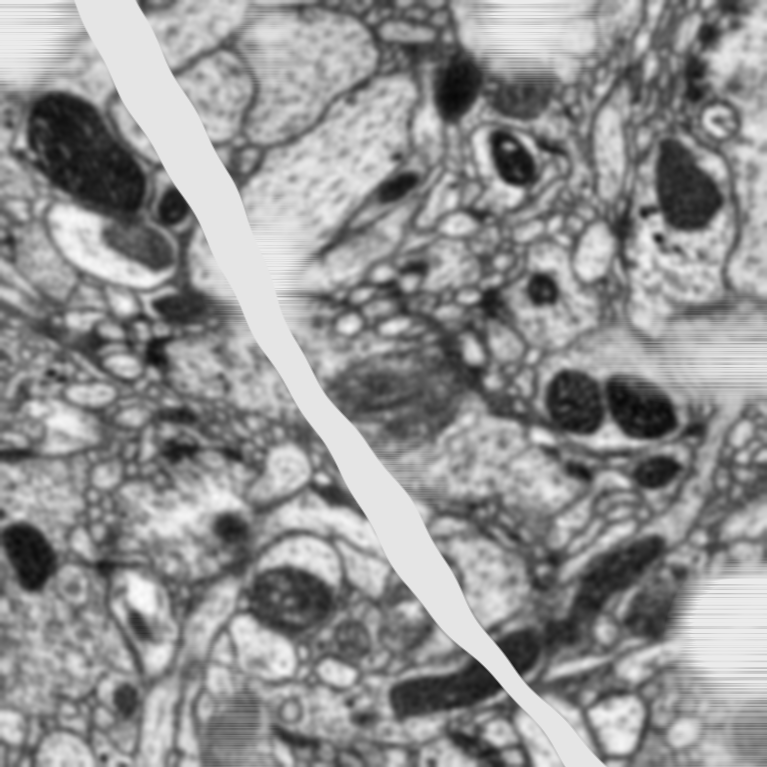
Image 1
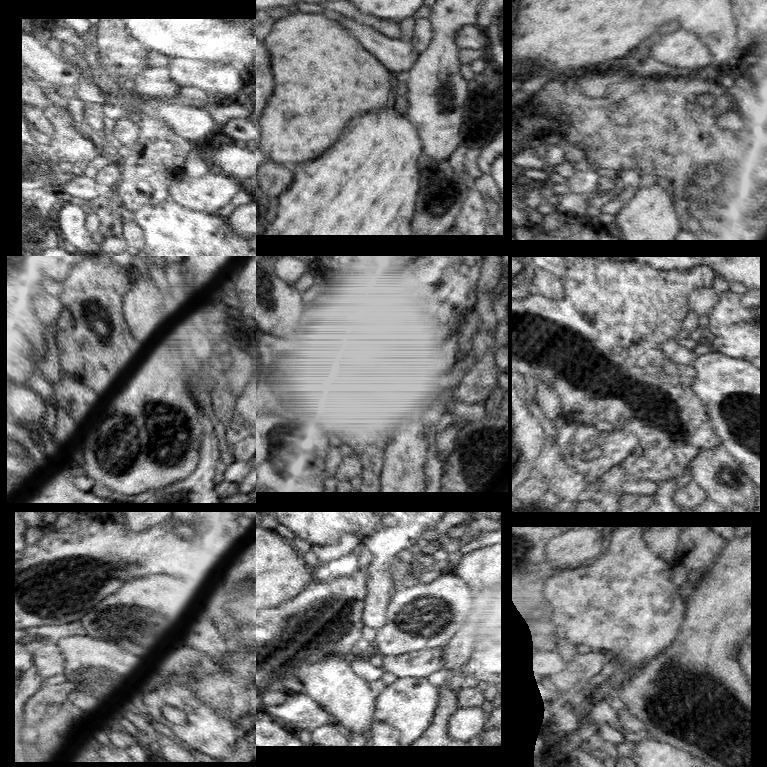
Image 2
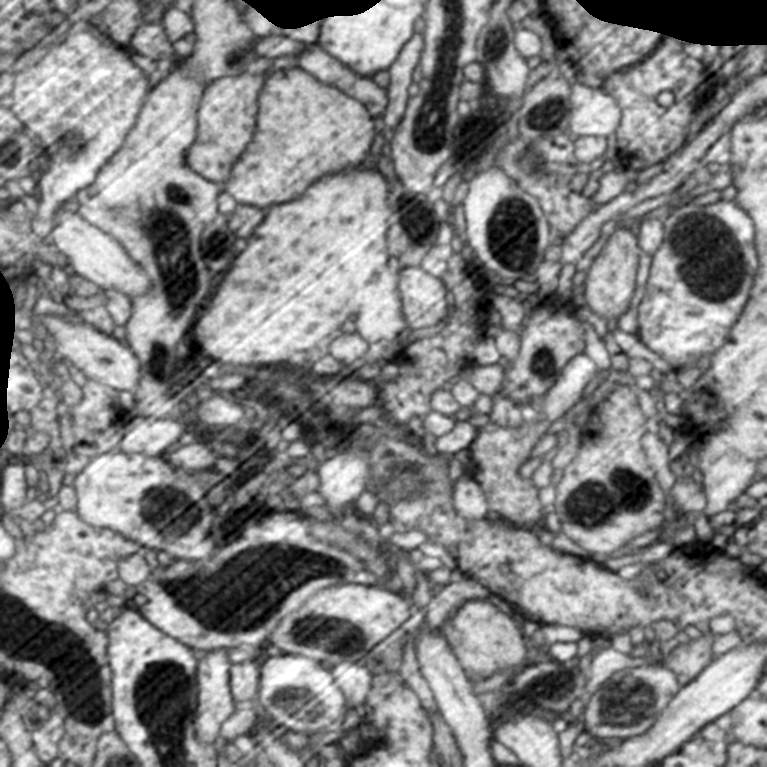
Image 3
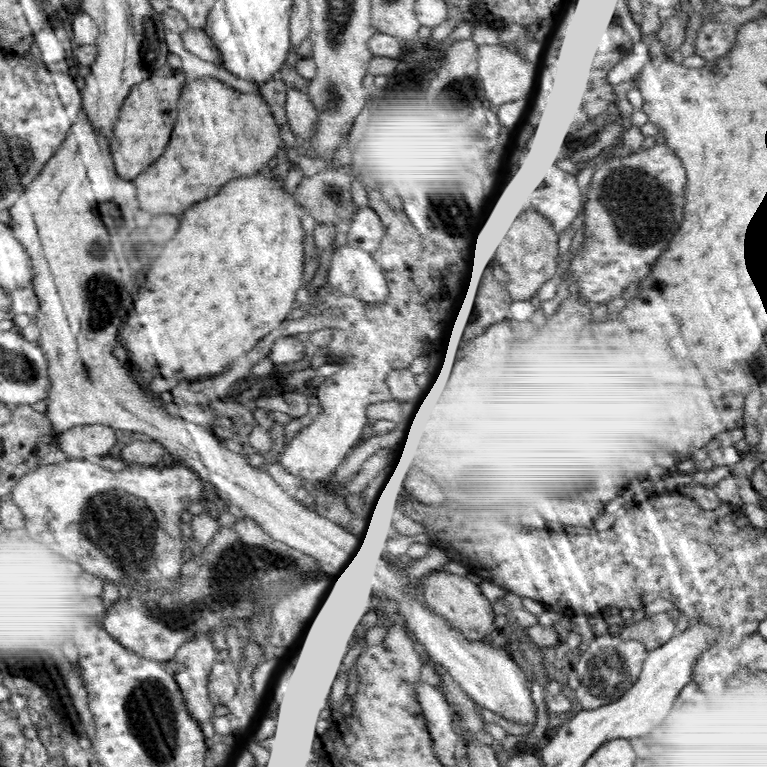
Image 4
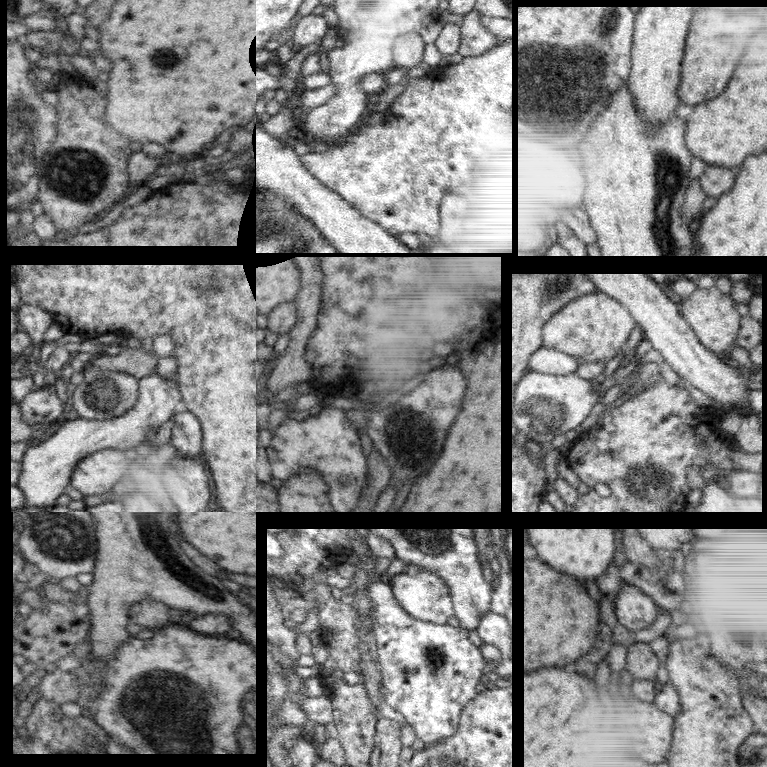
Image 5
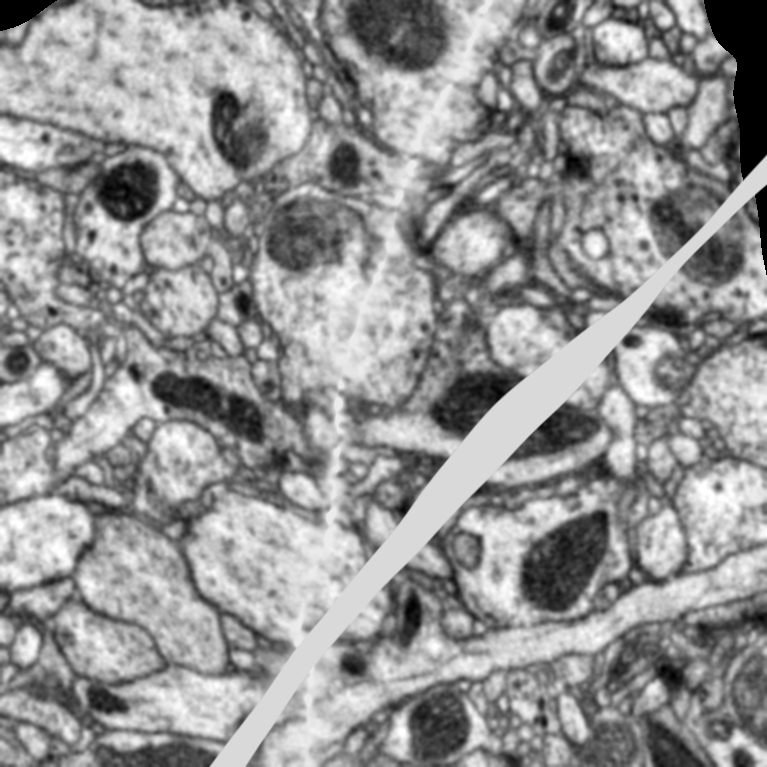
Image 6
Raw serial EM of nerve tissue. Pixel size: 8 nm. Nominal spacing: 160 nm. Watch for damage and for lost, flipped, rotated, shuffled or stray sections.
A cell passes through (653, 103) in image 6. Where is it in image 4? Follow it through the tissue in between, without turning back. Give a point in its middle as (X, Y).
(667, 672)

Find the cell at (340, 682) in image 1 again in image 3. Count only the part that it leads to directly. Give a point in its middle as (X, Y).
(355, 680)

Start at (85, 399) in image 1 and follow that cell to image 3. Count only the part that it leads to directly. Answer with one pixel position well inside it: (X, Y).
(145, 436)

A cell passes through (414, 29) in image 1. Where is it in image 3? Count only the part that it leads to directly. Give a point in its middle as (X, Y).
(323, 65)

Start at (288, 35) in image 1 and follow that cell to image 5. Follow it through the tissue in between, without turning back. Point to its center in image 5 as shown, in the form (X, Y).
(543, 618)

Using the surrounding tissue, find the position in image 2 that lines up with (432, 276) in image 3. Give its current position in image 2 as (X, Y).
(466, 226)

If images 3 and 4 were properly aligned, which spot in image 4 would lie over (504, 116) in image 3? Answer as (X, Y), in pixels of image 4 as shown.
(412, 90)

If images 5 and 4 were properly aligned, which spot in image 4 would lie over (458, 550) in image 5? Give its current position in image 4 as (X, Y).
(177, 593)

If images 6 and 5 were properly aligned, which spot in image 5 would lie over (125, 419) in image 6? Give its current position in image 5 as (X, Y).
(678, 677)

